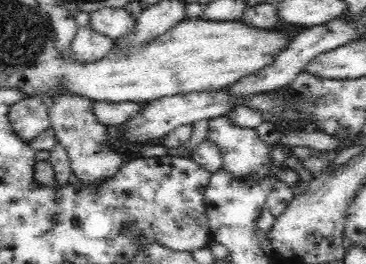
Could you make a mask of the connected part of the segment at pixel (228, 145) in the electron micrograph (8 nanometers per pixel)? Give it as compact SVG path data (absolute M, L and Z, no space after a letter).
M219 115L208 120L208 139L221 148L223 168L234 177L261 179L269 173L268 145L255 130L238 127L226 115Z

